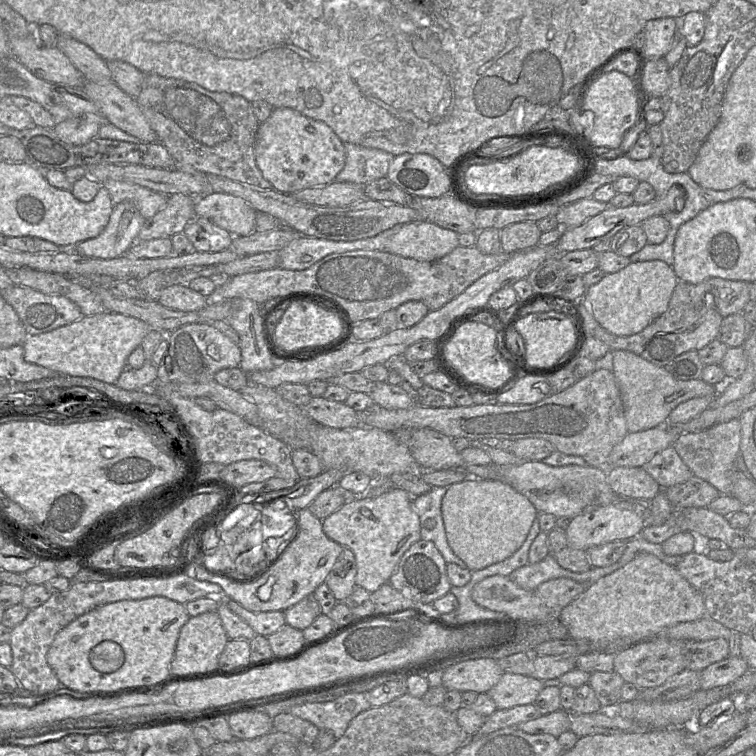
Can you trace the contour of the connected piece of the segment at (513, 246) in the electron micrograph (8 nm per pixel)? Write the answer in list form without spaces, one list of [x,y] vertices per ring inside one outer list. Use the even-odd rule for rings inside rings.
[[[519,222],[500,230],[501,250],[507,254],[533,248],[539,244],[542,232],[537,222]]]

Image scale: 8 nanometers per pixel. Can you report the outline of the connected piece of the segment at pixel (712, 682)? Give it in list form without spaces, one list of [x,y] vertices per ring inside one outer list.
[[[730,657],[715,662],[700,672],[701,689],[713,689],[727,686],[749,670],[741,657]]]

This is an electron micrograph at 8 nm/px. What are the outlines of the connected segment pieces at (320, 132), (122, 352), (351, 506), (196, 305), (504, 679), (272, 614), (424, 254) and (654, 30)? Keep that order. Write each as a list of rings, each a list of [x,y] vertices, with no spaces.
[[[274,108],[269,118],[259,124],[255,143],[256,164],[272,188],[284,194],[325,186],[333,182],[346,162],[344,143],[324,122],[313,120],[291,108]]]
[[[115,312],[84,316],[50,332],[28,335],[23,344],[24,359],[71,376],[93,377],[116,384],[130,353],[138,347],[151,326],[137,318]]]
[[[395,487],[375,498],[349,498],[341,508],[322,520],[322,528],[327,537],[354,553],[357,567],[355,583],[369,593],[373,593],[383,584],[389,583],[389,579],[404,553],[421,539],[420,518],[412,501],[413,497],[409,493]]]
[[[178,283],[162,289],[156,299],[165,307],[180,311],[201,310],[210,302],[209,298],[191,289],[186,283]]]
[[[504,673],[487,694],[494,700],[497,709],[502,710],[533,704],[543,689],[544,681],[535,677]]]
[[[234,600],[224,601],[236,615],[254,629],[257,635],[269,636],[286,624],[283,611],[253,612]]]
[[[413,221],[403,224],[401,230],[392,236],[385,246],[386,252],[418,261],[434,261],[452,252],[457,246],[458,234],[429,221]]]
[[[666,17],[646,22],[642,30],[645,35],[645,43],[642,48],[638,48],[644,62],[648,59],[663,58],[666,55],[678,29],[679,21]]]

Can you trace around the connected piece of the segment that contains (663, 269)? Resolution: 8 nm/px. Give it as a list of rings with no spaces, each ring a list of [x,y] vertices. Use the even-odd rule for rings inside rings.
[[[664,261],[630,262],[620,271],[606,274],[597,284],[588,287],[585,297],[601,327],[617,336],[631,336],[666,311],[678,280],[672,267]]]

